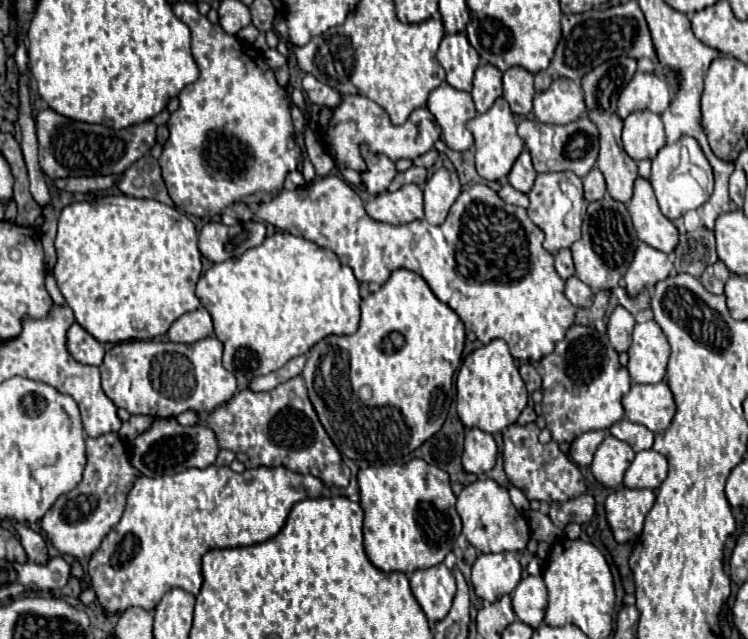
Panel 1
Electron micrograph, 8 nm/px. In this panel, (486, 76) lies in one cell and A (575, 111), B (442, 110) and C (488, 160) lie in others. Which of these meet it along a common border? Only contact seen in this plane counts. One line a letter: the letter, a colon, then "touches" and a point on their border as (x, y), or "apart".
A: apart
B: touches (474, 102)
C: touches (491, 106)

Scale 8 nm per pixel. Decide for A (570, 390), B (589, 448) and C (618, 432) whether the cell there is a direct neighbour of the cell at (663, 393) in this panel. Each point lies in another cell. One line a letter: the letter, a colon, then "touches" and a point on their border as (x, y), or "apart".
A: touches (623, 397)
B: apart
C: touches (640, 423)

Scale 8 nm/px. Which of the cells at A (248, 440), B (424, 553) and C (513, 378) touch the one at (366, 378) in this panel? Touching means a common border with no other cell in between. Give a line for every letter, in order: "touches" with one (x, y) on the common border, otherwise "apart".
A: touches (320, 421)
B: touches (386, 463)
C: touches (454, 393)

